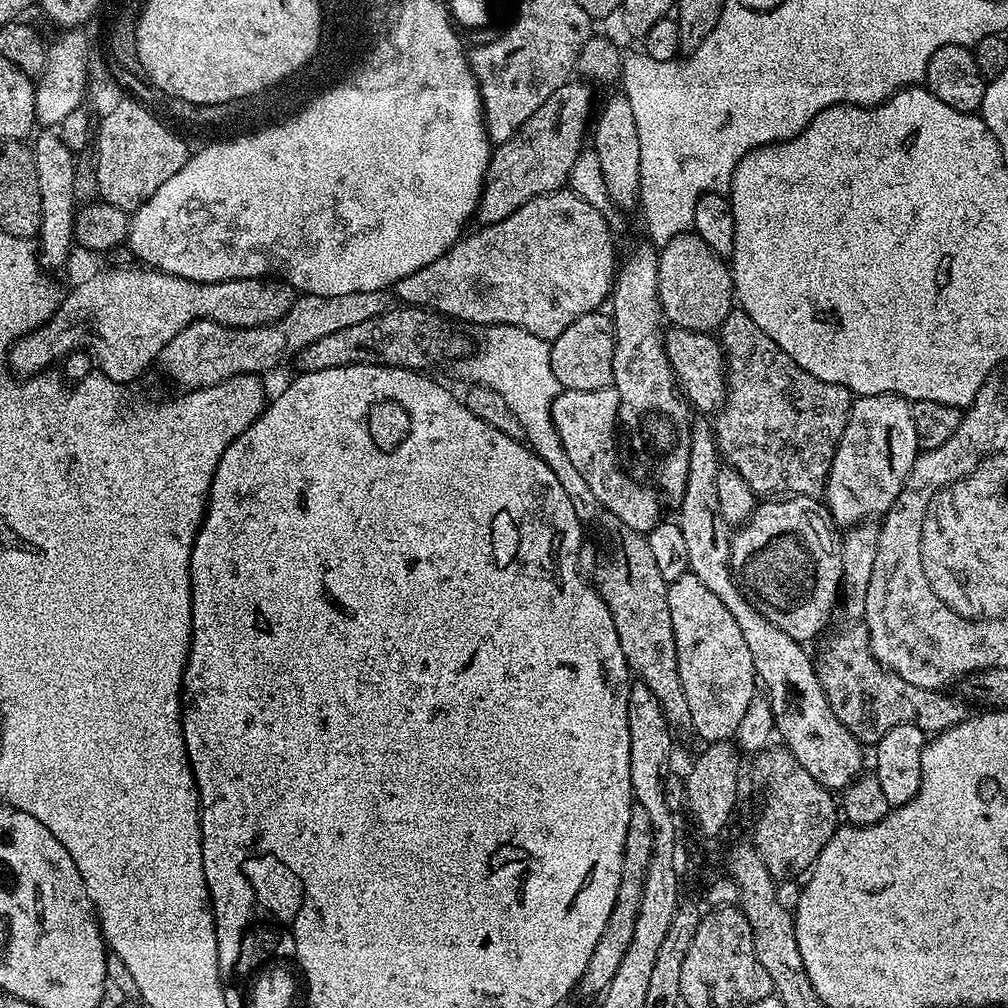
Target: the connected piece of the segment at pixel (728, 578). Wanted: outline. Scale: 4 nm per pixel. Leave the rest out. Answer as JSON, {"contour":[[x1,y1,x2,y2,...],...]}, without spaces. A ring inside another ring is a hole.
{"contour":[[704,418,693,419,690,442,690,470,686,470,686,490,678,505,678,523,686,537,690,562,688,571,693,572,698,582,703,582,716,595,734,622,742,630,742,638,754,658,756,675,766,691,766,699,772,703,776,732,783,747,792,752,803,769,833,794,843,793,865,771,865,745,834,714,826,694,822,690,820,673,814,660,808,657,803,643,790,634,778,630,763,611,746,595,735,576,732,575,730,526,722,518,718,507,718,470,722,467,720,449,716,446,713,425]]}

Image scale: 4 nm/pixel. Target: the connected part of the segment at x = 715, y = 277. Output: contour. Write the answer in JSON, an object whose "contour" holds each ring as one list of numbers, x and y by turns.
{"contour":[[694,230,670,238,659,249,658,294,660,308,669,325,691,332,715,333,734,310,732,270,725,257,719,256]]}

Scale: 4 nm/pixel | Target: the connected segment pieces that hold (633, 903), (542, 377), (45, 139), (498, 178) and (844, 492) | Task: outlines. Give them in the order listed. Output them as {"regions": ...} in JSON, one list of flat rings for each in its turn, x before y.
{"regions":[[[633,807,630,814,630,826,626,826,626,842,622,858,622,878,618,882,618,898,614,902,614,910,610,910,610,919,606,921,606,930,602,930,602,938,598,938,598,946,594,946,594,954,590,954,590,962,586,962,586,970,578,985,578,992,584,996,599,997,608,988,608,983,618,974,618,966,622,958,626,958,626,949,634,938,634,924,638,922,638,908,642,902,642,892,646,882,646,870,650,866,650,858,654,850,654,826,650,826,650,818,646,810]],[[493,324,485,327,483,332,480,349,477,352,475,349,463,361,465,378,472,384,490,386,490,390,498,390,498,394,506,396,510,410,514,410,514,414,518,414,518,418,524,423,525,429,530,430,533,445,555,445,558,437,552,417,552,404,556,401,558,385,554,370,550,370,549,341,518,326,505,324]],[[40,130,31,145,34,166,38,170,38,194,42,194,42,222,38,233,38,255,45,269,60,268,74,249,72,230,78,203,74,196,74,176,77,157,62,142,59,131]],[[569,80,558,86,558,90,554,90,554,94,526,118,523,126,506,143,495,145,488,157,484,189,476,208,475,219,480,220,481,225,502,222,502,218,510,218,518,206,526,206,530,198,559,192,569,183,574,162,585,147,593,115,593,89,587,83,577,81]],[[887,392,886,394,855,397,846,422,846,430,842,430,842,438,838,442,832,459,828,485,822,493,823,503,827,504,828,512,832,515,834,523,841,529,847,530,856,527,857,524,871,521,873,518,883,517,885,512,889,512,892,503,903,490,904,483,908,480,920,451,918,434,914,434,912,405,905,396]]]}

